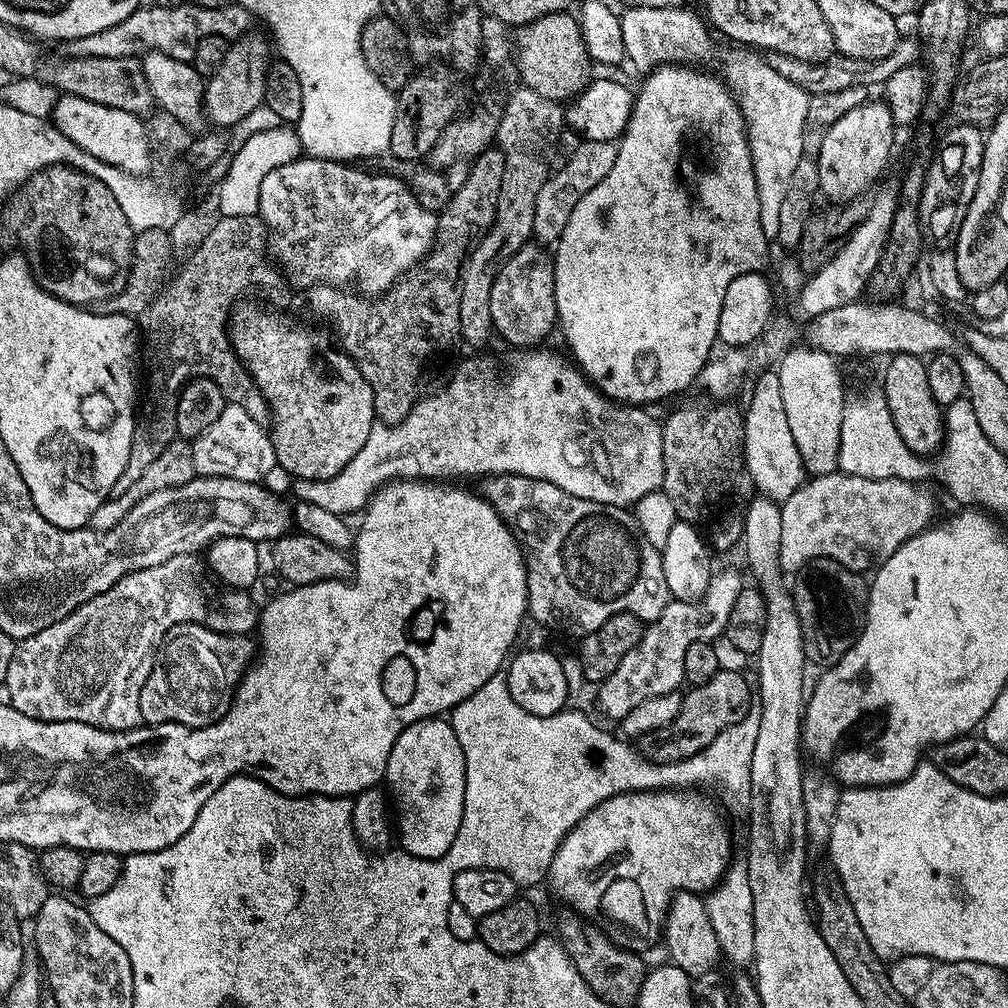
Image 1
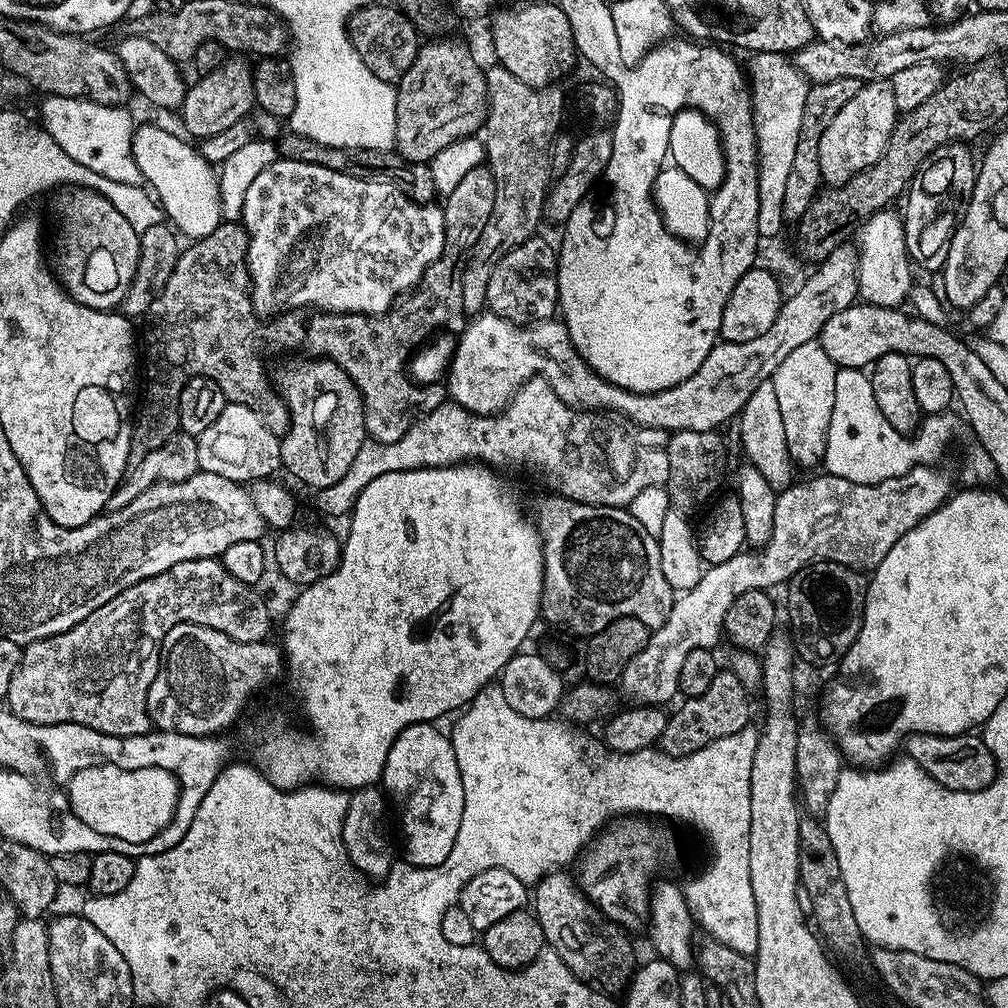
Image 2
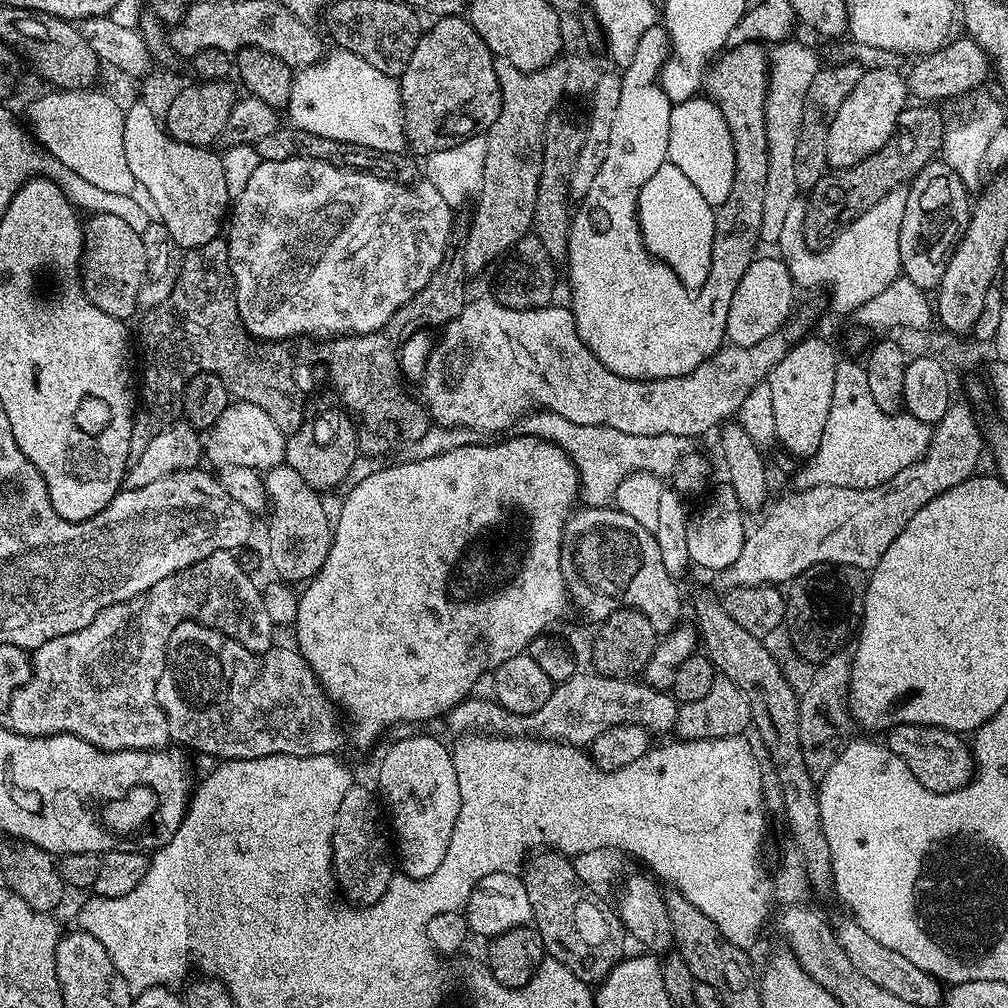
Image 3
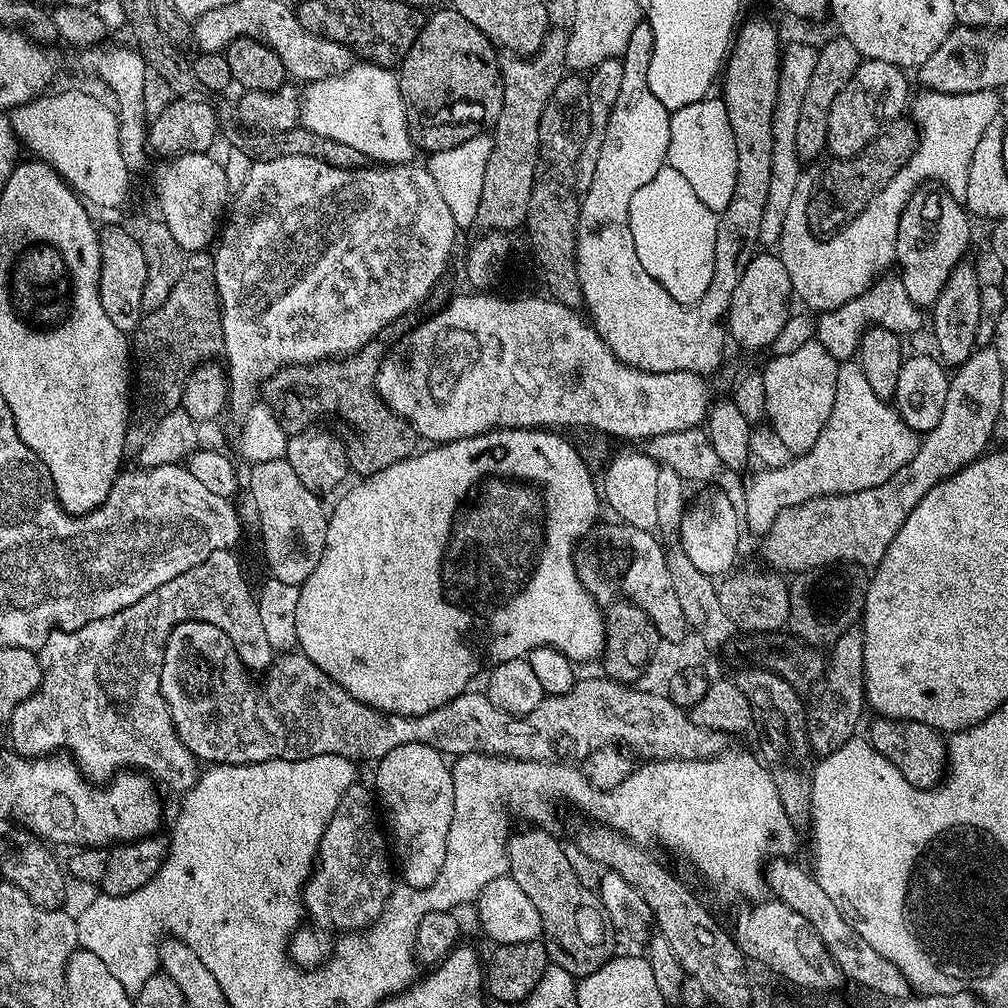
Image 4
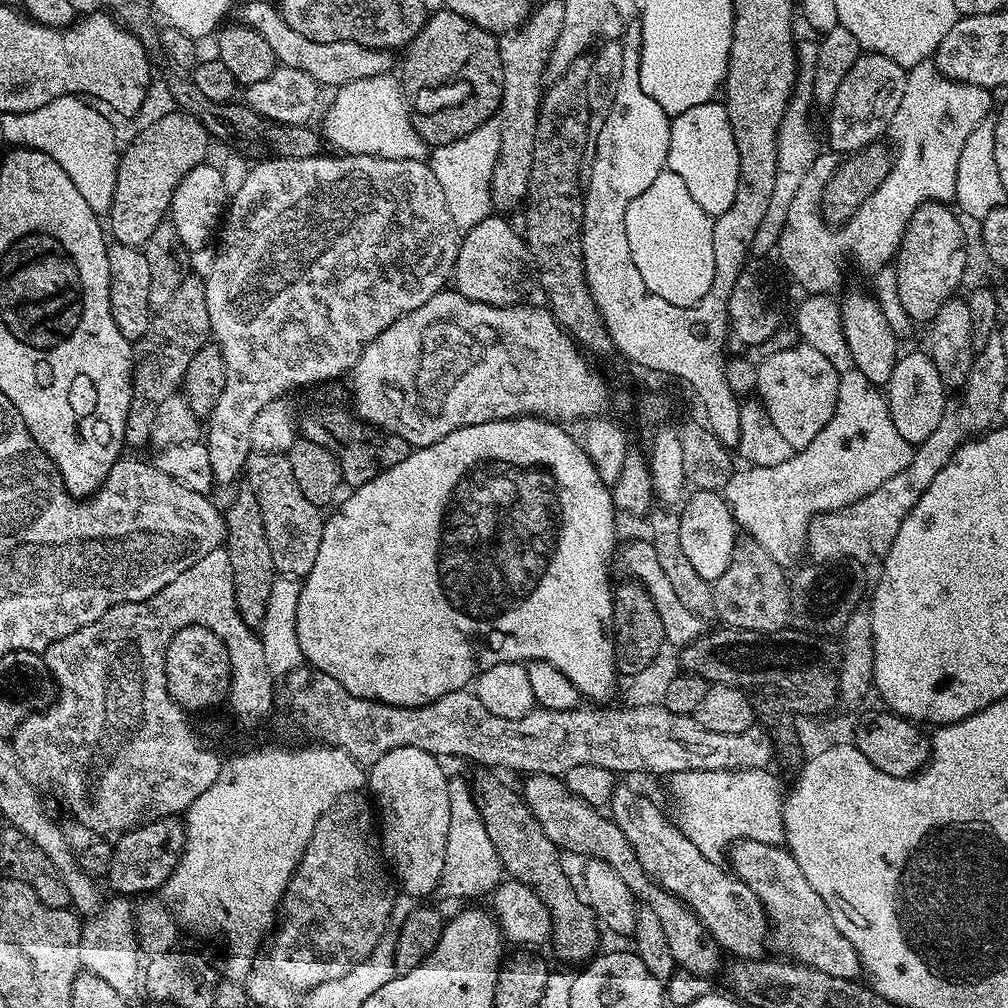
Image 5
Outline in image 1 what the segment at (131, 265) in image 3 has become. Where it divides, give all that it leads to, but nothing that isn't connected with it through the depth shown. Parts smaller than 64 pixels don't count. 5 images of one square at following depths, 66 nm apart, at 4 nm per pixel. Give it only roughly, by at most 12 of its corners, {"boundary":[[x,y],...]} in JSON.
{"boundary":[[55,164],[4,228],[67,304],[126,286],[134,235],[98,178]]}

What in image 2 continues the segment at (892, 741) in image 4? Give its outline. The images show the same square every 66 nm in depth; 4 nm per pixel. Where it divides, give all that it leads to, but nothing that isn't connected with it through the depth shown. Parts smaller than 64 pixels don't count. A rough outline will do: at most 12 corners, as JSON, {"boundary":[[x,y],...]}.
{"boundary":[[976,734],[904,737],[907,759],[955,792],[981,792],[998,771]]}

